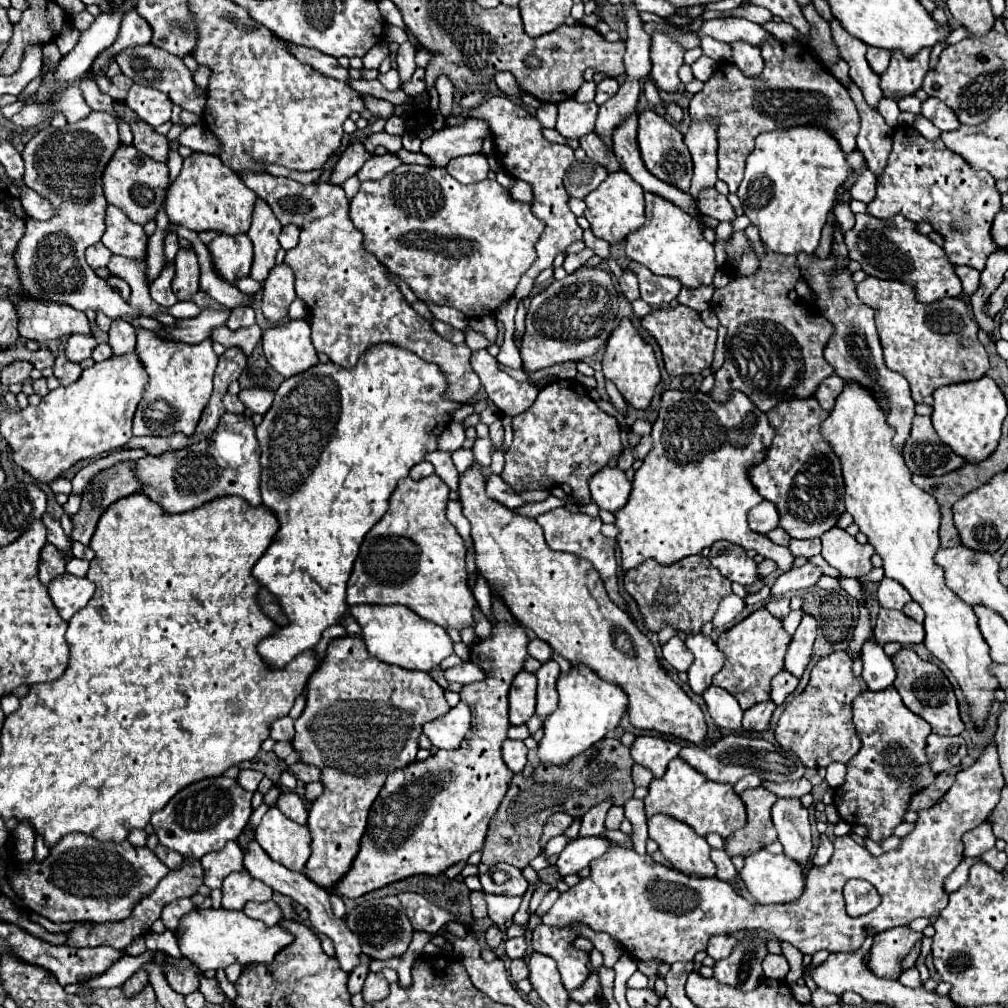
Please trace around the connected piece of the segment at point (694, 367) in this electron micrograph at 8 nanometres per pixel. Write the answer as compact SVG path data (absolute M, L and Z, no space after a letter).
M677 305L671 309L653 309L647 317L643 317L641 325L655 337L657 345L661 347L665 369L669 375L695 375L703 369L711 367L717 331L709 329L697 311Z

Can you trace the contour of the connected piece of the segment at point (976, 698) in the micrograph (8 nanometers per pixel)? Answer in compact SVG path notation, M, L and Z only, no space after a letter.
M845 381L845 387L843 387L841 395L837 397L835 407L831 409L829 417L821 423L821 437L829 443L829 447L841 461L847 513L855 519L855 523L859 525L859 531L867 535L875 553L881 555L885 577L899 581L911 593L912 599L919 603L925 611L923 622L925 641L923 643L957 679L957 683L967 699L971 721L977 731L983 731L987 717L991 713L993 701L995 701L995 691L999 689L999 681L989 673L989 667L993 663L993 659L989 657L989 645L985 643L985 639L979 631L977 615L975 615L973 607L969 607L965 601L961 601L945 585L943 571L935 563L935 553L939 549L937 531L939 531L939 521L941 521L937 501L911 481L911 471L907 469L899 449L893 445L893 435L895 435L895 429L889 427L885 409L879 405L879 401L873 397L873 393L869 389L865 389L863 385L851 383L851 381Z

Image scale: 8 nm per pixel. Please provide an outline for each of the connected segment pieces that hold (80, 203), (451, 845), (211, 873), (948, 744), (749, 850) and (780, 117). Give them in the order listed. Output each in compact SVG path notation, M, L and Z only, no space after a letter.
M93 111L81 123L65 125L65 129L43 127L25 145L23 181L29 189L33 189L41 197L49 199L53 203L53 207L57 209L57 215L49 221L27 219L27 231L21 239L21 243L17 247L17 255L15 255L17 267L21 271L21 283L25 287L25 295L35 295L37 299L55 299L59 303L77 307L79 311L101 309L111 319L121 317L125 313L137 315L137 317L141 315L137 309L133 309L129 303L125 303L101 277L97 277L95 271L85 261L85 249L95 245L105 231L107 199L103 197L103 189L101 189L101 171L105 169L105 163L109 163L109 159L113 157L113 151L119 145L121 143L119 143L119 133L117 133L117 119L111 113L103 113L103 111Z
M499 597L493 599L493 613L497 617L493 637L477 641L471 647L471 661L477 663L487 677L485 681L465 685L459 693L461 701L471 705L473 715L467 737L459 749L439 749L429 759L413 761L387 777L387 783L369 811L367 829L351 869L329 889L331 895L357 899L413 875L439 875L451 865L467 861L473 851L481 851L487 823L495 815L513 777L501 757L501 745L511 725L507 695L513 675L523 669L529 655L525 631Z
M227 843L221 851L201 857L201 865L205 869L205 885L209 889L221 889L229 873L243 869L243 851L237 843Z
M931 733L927 741L927 755L931 761L933 771L949 771L961 763L961 759L967 755L963 737L941 737Z
M757 787L741 793L741 799L747 807L747 825L739 831L733 831L725 841L725 853L729 857L753 855L761 851L765 845L777 841L777 831L771 821L771 805L777 795L771 791Z
M769 37L759 45L763 57L763 71L755 77L747 77L735 63L719 63L703 89L693 95L689 113L693 121L705 117L719 119L719 179L729 185L731 193L737 193L743 181L745 159L753 149L753 137L757 133L795 127L795 125L821 125L829 129L841 143L845 153L855 149L855 137L859 133L859 113L849 97L849 91L813 59L811 51L803 43L783 43Z

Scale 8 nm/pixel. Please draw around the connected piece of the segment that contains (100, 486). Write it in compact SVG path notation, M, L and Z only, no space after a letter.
M135 461L115 463L113 467L99 471L91 479L95 479L95 491L93 483L85 487L81 497L81 509L71 519L73 521L71 537L81 541L83 545L89 545L101 513L111 503L131 493L137 493L143 487L141 481L135 477Z

